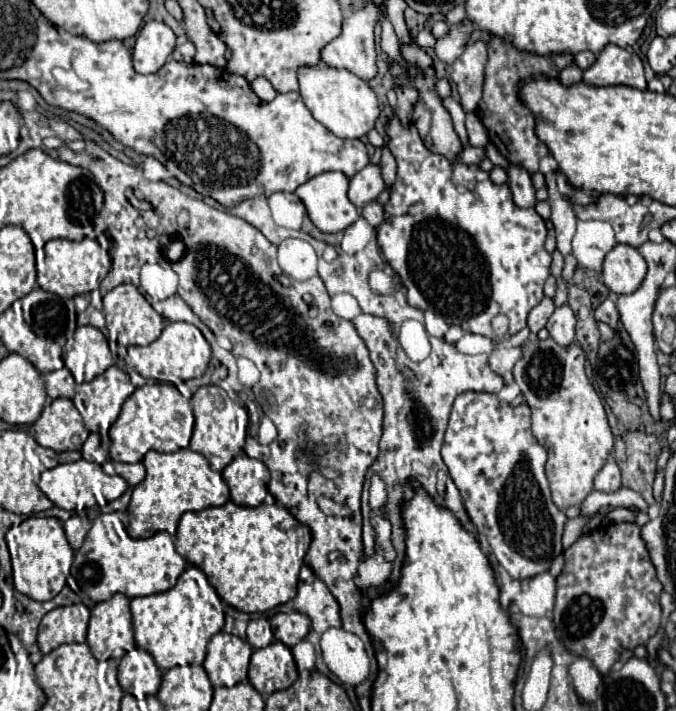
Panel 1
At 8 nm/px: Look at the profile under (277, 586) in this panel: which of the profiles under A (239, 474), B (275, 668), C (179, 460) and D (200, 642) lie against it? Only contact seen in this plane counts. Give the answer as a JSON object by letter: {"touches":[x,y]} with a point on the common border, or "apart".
{"A":{"touches":[245,505]},"B":"apart","C":{"touches":[197,510]},"D":{"touches":[208,581]}}

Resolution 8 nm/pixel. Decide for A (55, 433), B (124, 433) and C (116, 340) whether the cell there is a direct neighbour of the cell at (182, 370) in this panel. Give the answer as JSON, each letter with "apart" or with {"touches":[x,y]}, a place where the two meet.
{"A":"apart","B":{"touches":[166,382]},"C":{"touches":[151,342]}}

